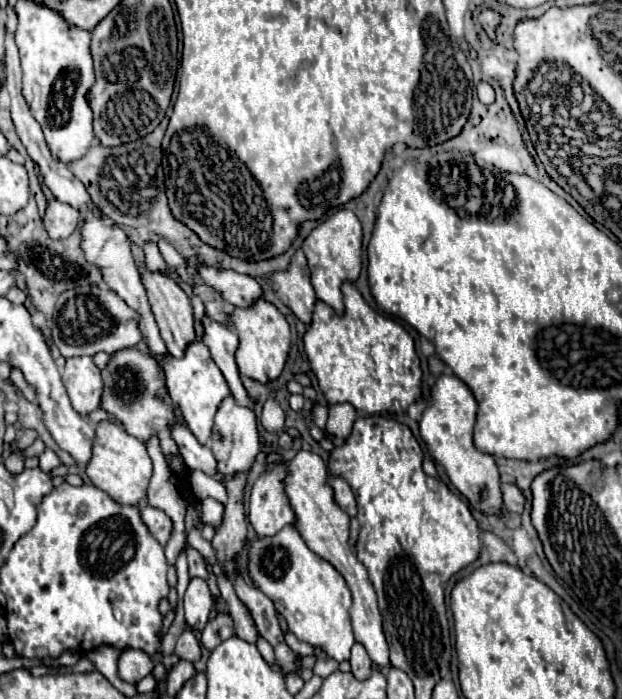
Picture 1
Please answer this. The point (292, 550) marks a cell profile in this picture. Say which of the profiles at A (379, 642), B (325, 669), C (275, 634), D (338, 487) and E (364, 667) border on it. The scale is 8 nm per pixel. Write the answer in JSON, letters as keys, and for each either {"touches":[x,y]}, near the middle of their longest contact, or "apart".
{"A":{"touches":[338,571]},"B":{"touches":[333,659]},"C":{"touches":[265,594]},"D":"apart","E":{"touches":[350,650]}}

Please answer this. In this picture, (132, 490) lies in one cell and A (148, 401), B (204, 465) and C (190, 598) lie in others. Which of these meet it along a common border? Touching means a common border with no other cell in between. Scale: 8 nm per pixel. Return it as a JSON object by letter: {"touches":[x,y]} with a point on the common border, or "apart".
{"A":{"touches":[132,435]},"B":"apart","C":"apart"}

